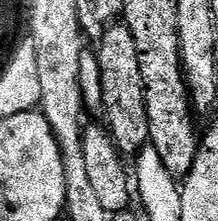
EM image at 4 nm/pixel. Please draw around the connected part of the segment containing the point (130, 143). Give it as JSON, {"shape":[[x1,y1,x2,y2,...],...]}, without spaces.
{"shape":[[117,23,109,28,106,35,98,42,96,54,100,67,103,93,102,113,106,115,104,119,106,128,115,139,116,147,123,156,135,156,145,145,149,144,149,115,145,109,145,87,142,86,142,69,138,60,138,51,128,27]]}

